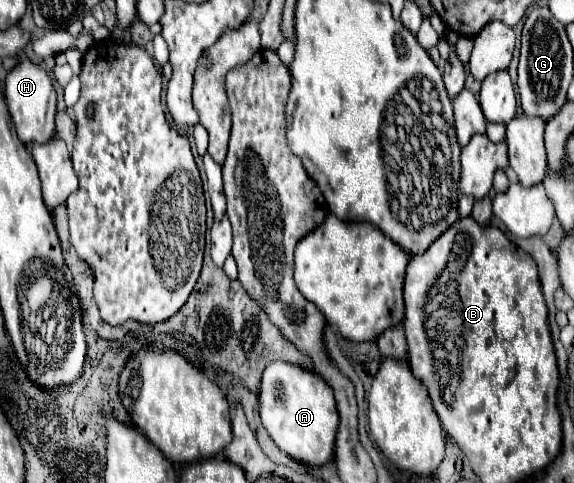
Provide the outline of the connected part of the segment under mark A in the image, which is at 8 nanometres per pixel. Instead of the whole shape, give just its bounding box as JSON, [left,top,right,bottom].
[258,362,338,466]

